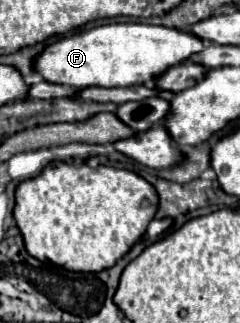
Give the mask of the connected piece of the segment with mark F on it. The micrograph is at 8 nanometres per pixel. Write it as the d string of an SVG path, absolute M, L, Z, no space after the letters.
M112 23L90 31L62 37L48 45L34 61L36 71L52 83L84 87L132 87L152 85L164 71L184 63L190 55L200 53L204 41L192 33L146 23Z

